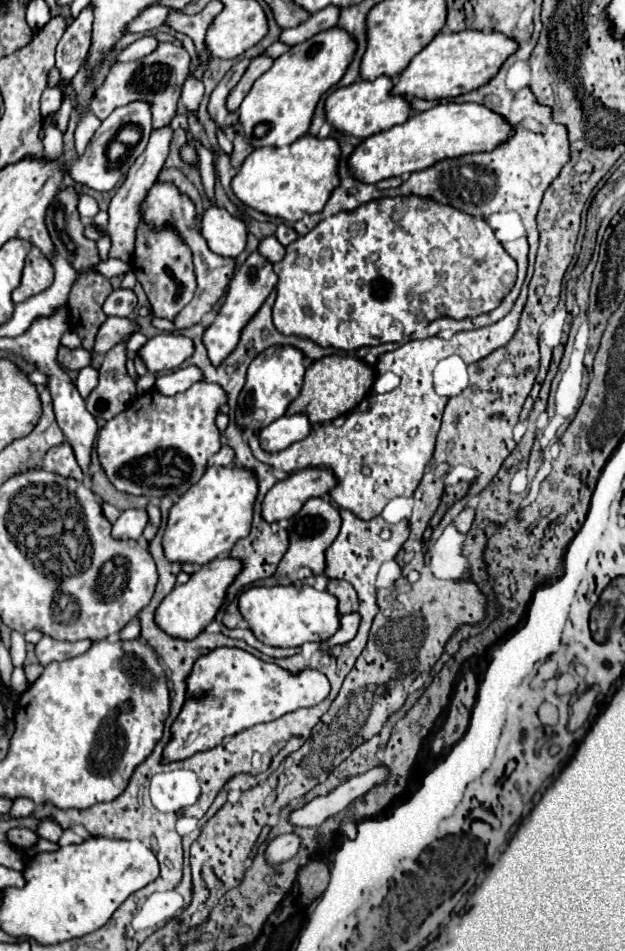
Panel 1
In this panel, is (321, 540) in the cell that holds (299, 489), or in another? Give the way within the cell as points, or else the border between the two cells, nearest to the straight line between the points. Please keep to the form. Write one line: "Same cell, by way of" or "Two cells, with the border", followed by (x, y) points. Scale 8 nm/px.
Two cells, with the border (287, 522), (302, 509), (306, 501), (316, 497), (328, 497)

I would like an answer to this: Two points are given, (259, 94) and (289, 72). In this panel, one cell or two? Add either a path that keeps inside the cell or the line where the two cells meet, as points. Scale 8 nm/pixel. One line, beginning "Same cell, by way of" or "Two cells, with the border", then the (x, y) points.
Same cell, by way of (276, 87)

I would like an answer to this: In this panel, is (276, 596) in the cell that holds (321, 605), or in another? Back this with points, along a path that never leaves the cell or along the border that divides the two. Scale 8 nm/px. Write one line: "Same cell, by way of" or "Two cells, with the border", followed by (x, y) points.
Same cell, by way of (301, 601)

